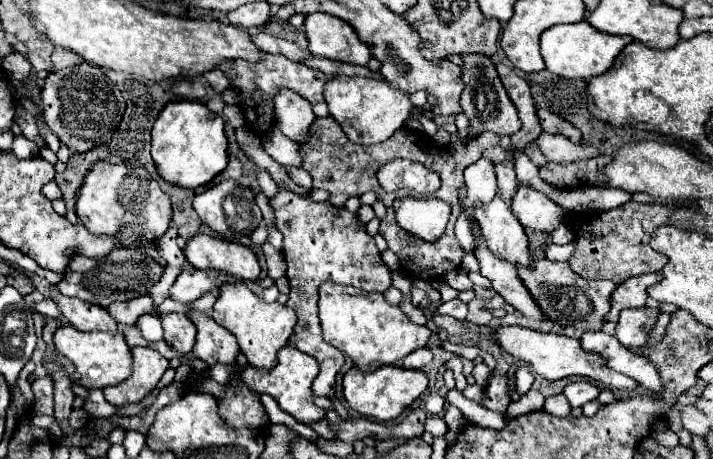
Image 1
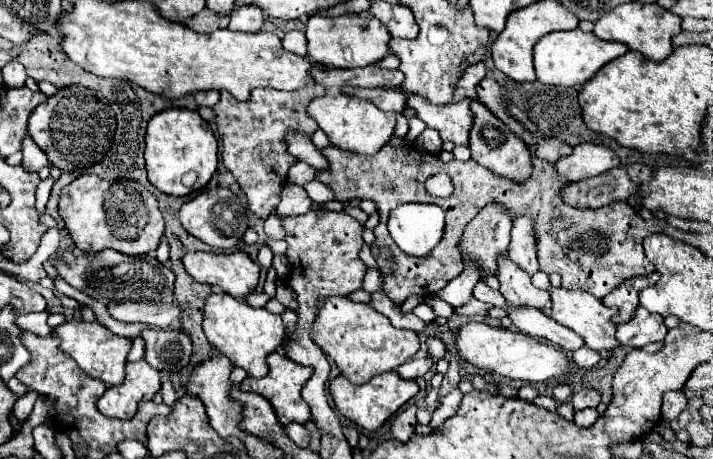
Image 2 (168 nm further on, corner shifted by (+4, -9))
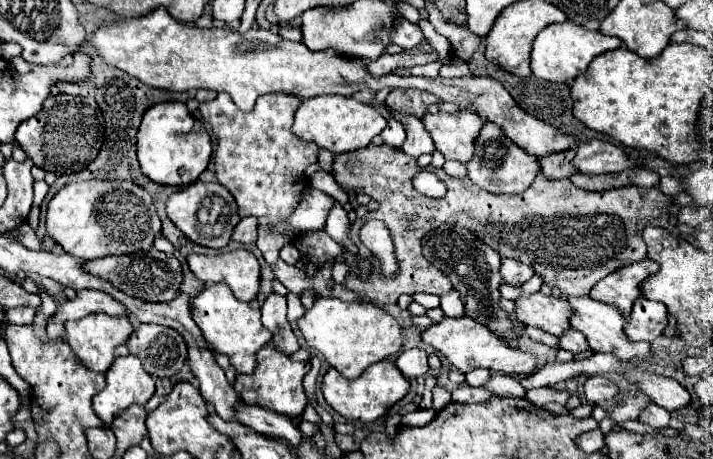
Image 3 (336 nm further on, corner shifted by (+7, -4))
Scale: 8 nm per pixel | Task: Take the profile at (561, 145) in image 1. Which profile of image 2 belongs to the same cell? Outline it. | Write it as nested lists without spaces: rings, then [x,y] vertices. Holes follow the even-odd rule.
[[[580,143],[574,147],[572,155],[558,159],[554,167],[560,175],[564,175],[568,181],[574,183],[586,177],[596,177],[618,165],[620,165],[620,159],[610,147],[594,145],[594,143]]]

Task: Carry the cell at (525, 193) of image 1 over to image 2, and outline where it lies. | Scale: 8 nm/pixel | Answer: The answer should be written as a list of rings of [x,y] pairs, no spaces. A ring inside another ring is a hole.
[[[518,217],[512,227],[512,239],[508,245],[508,257],[530,277],[538,271],[534,221],[530,217]]]

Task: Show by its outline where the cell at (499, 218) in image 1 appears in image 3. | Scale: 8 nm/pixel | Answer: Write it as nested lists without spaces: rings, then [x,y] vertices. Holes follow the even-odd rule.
[[[541,292],[517,298],[515,314],[519,322],[539,326],[555,336],[561,336],[567,328],[571,328],[567,300],[557,296],[545,296]]]

